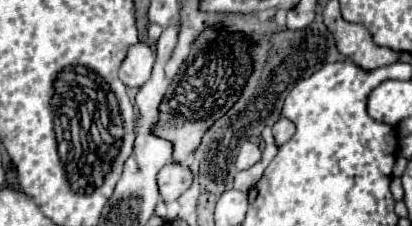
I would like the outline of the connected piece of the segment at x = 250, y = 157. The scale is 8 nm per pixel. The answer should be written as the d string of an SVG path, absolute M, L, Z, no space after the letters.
M244 142L244 144L240 146L238 158L236 158L236 168L238 168L238 170L246 170L246 168L254 166L254 164L260 160L260 156L262 156L262 152L260 152L258 146L254 146L254 144L250 144L250 142Z

